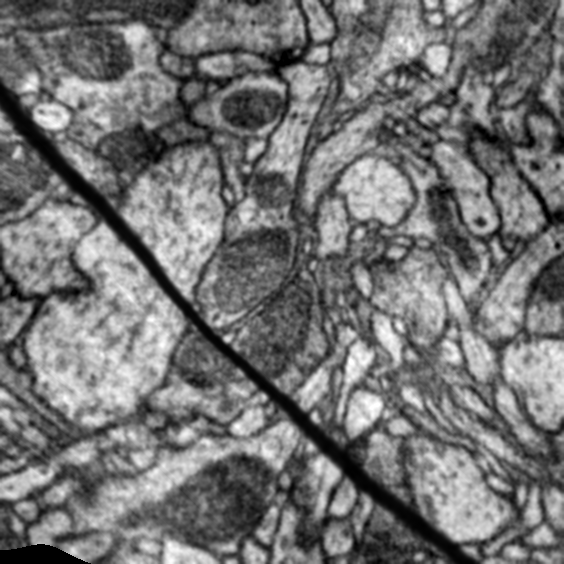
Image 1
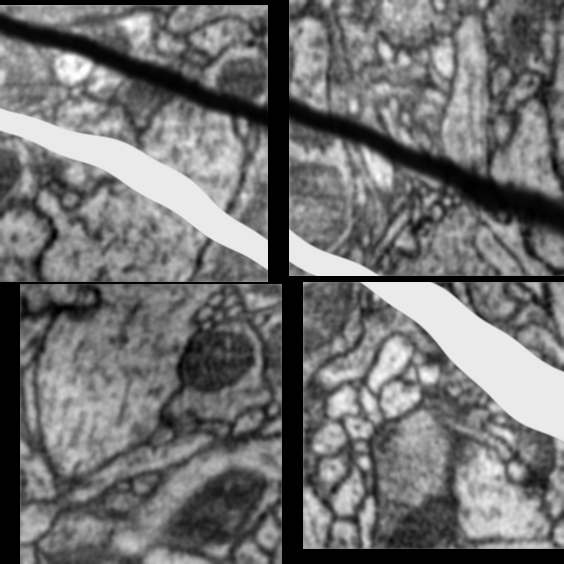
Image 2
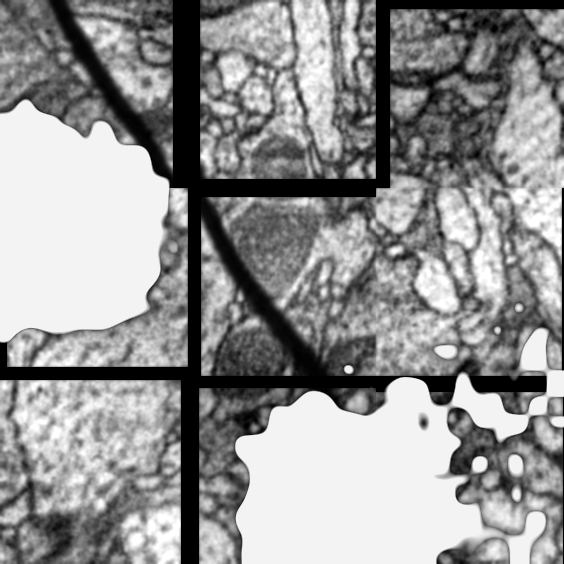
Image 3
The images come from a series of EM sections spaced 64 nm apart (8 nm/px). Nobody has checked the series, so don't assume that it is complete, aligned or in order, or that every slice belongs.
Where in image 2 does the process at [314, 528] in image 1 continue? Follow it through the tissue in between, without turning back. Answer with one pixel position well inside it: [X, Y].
[331, 470]

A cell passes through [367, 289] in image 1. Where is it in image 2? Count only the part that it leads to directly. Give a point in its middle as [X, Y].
[406, 241]

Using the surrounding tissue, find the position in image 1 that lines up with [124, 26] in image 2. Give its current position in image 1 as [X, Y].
[123, 38]

